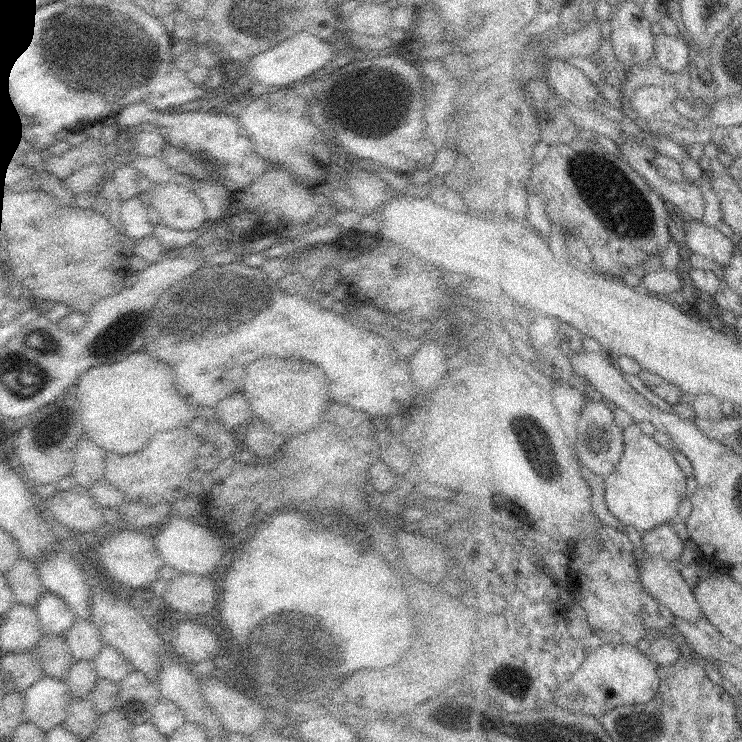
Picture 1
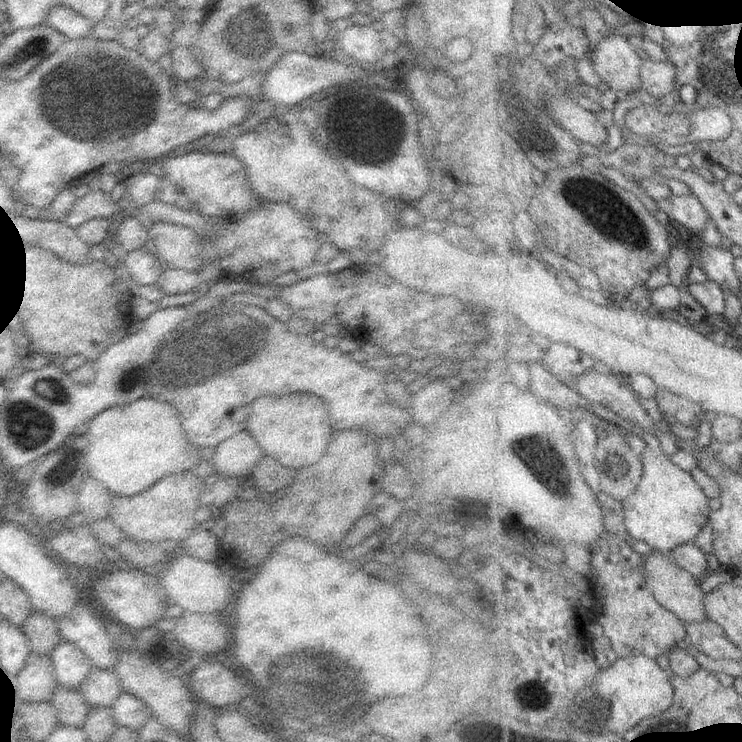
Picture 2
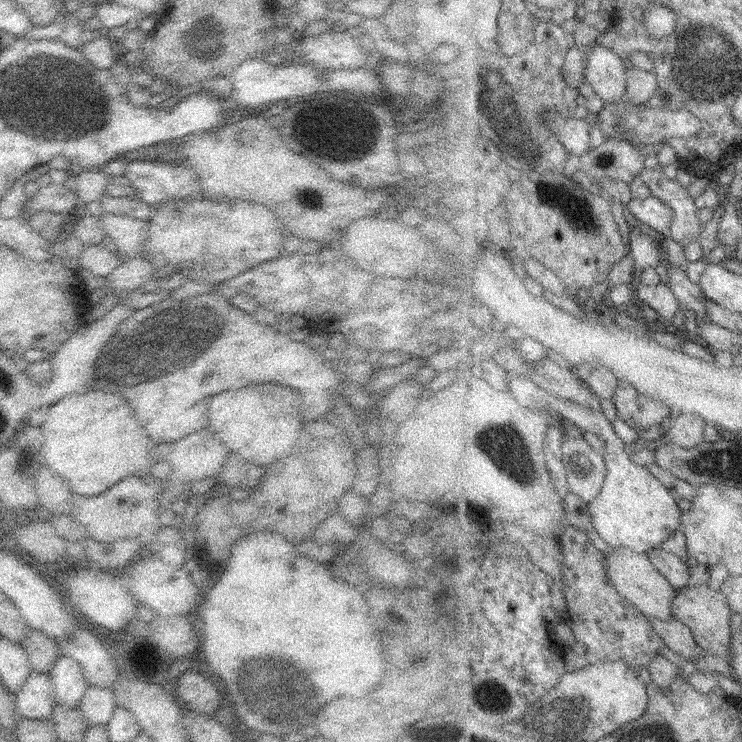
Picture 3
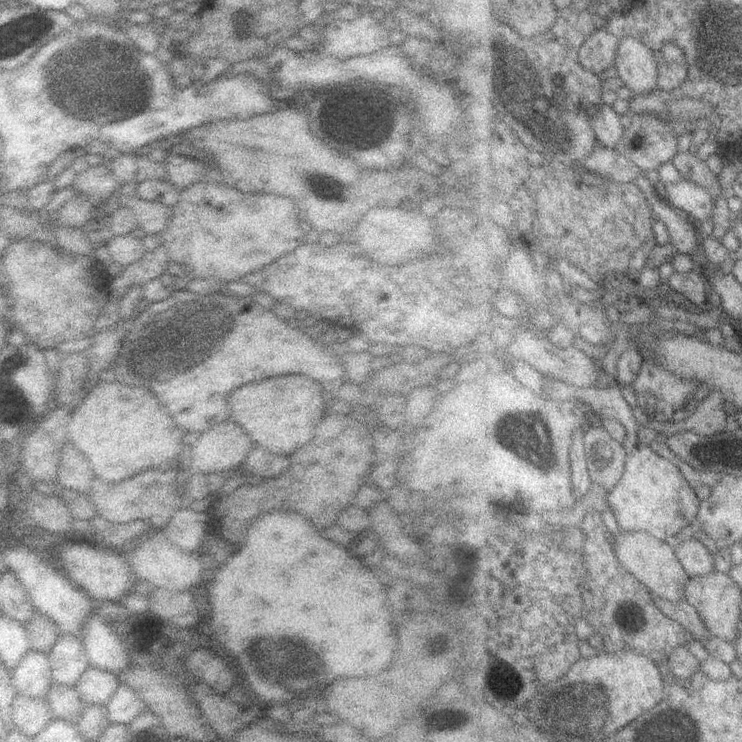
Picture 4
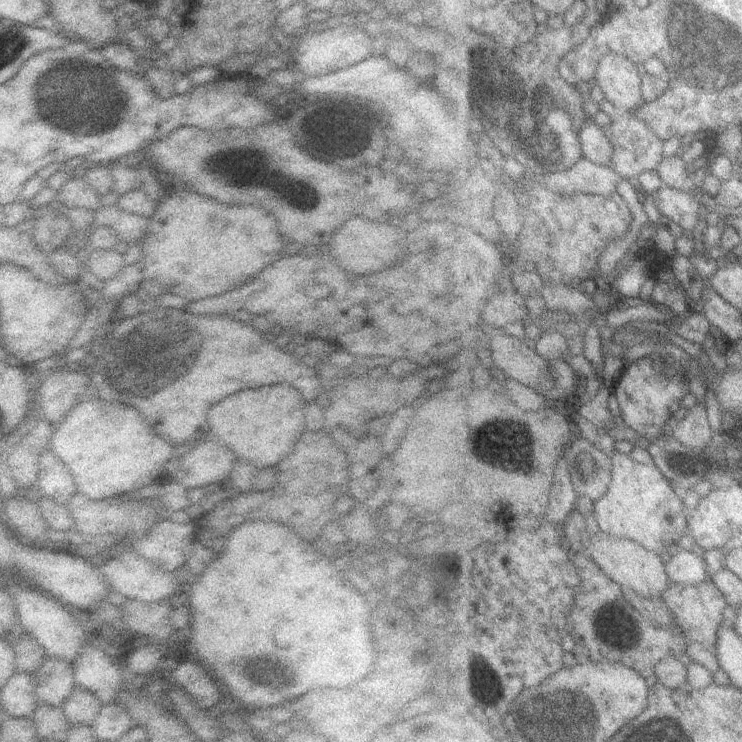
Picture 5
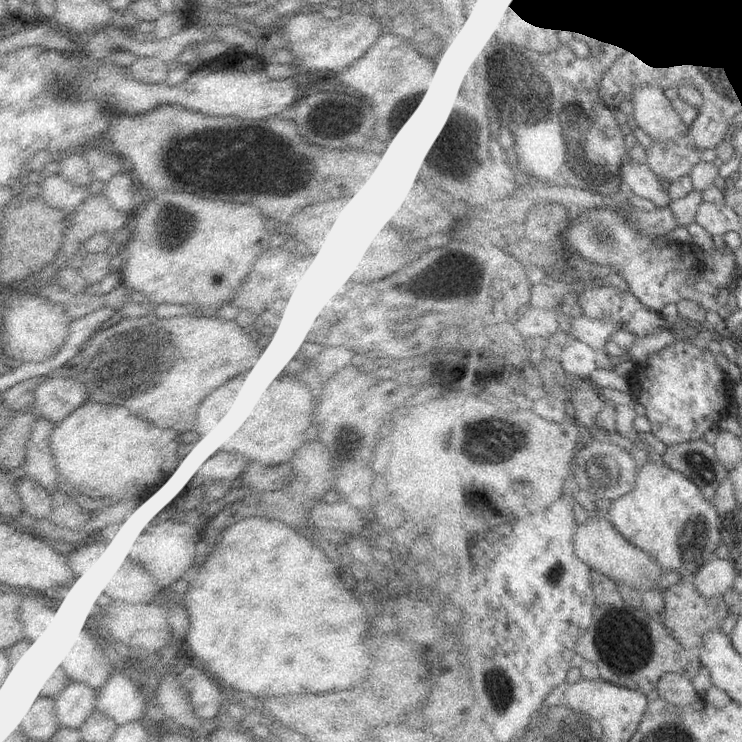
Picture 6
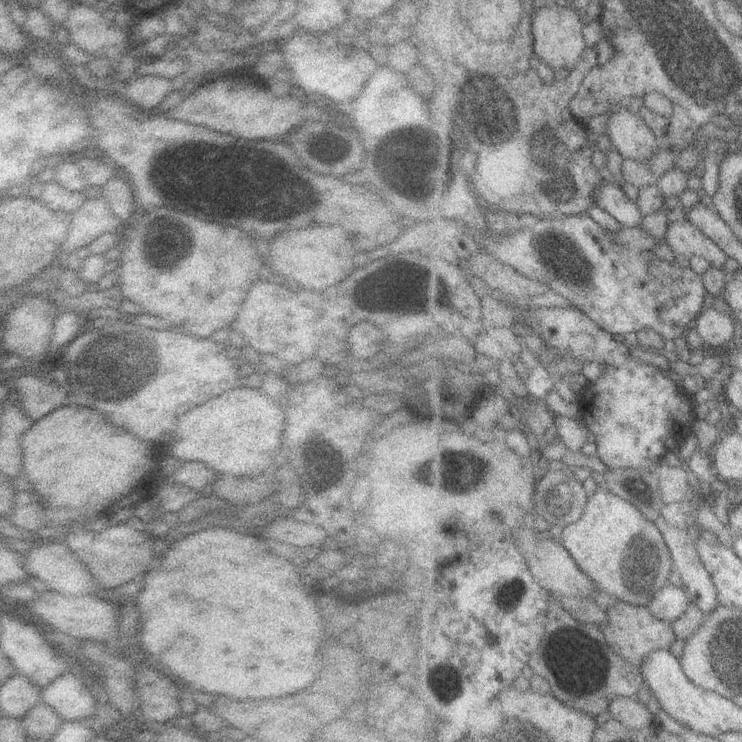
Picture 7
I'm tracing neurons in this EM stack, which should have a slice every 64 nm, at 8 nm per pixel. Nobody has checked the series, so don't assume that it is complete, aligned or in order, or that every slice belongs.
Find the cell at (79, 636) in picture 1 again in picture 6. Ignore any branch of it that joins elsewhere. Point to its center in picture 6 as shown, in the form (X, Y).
(98, 730)

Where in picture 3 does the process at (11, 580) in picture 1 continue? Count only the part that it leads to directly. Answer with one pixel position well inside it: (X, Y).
(41, 650)

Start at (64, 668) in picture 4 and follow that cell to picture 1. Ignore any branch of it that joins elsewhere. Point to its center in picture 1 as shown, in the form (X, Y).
(56, 619)

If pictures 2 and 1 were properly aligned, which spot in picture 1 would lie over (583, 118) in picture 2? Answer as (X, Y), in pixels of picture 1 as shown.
(599, 95)

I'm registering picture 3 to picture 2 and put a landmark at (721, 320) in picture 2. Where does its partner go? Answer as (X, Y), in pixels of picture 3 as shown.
(673, 322)

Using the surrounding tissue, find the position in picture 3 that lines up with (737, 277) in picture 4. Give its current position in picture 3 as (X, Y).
(706, 290)

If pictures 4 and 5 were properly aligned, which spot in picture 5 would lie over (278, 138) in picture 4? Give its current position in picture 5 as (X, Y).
(256, 151)

